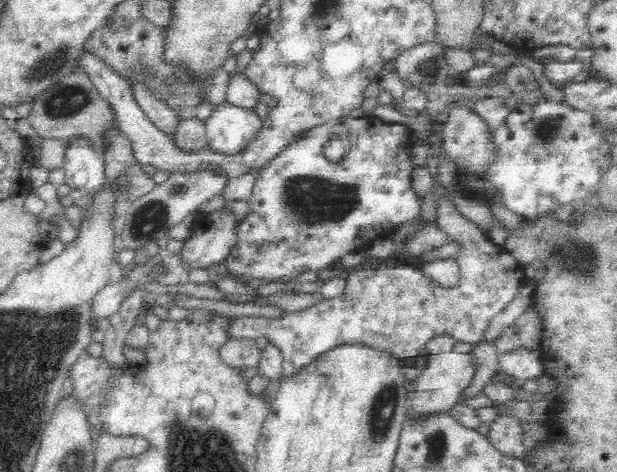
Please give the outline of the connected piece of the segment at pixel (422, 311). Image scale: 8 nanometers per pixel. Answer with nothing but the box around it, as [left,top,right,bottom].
[231,181,529,381]

